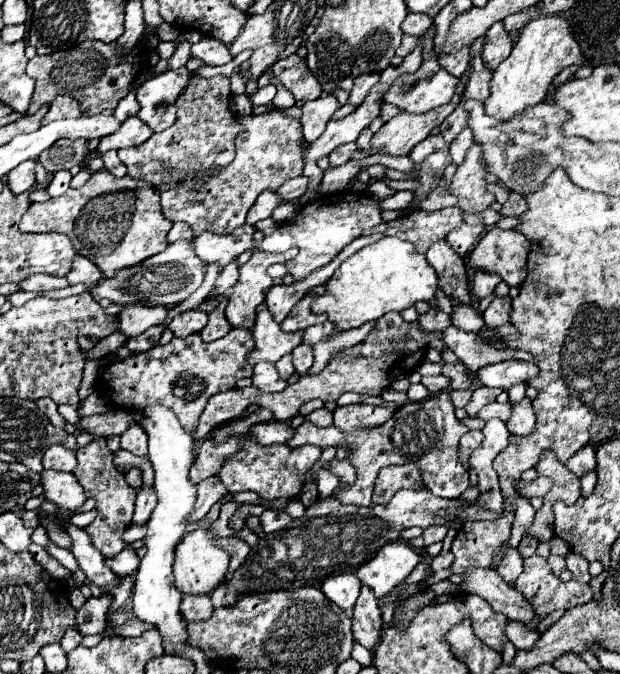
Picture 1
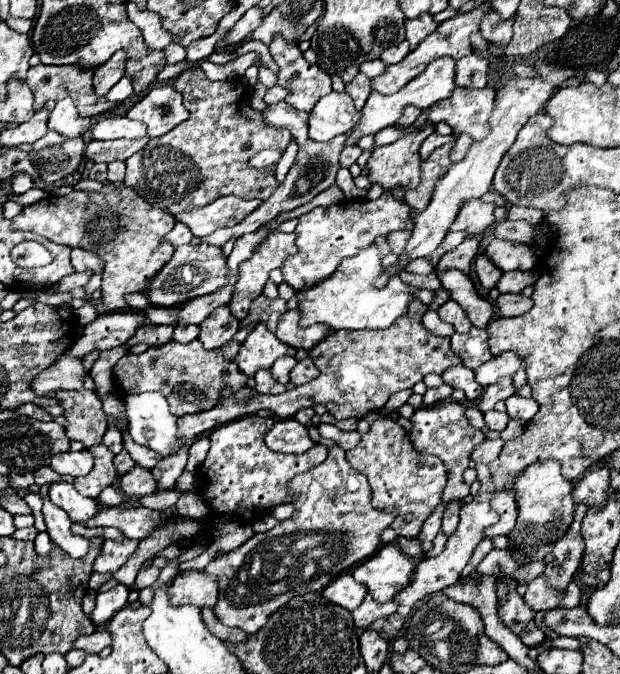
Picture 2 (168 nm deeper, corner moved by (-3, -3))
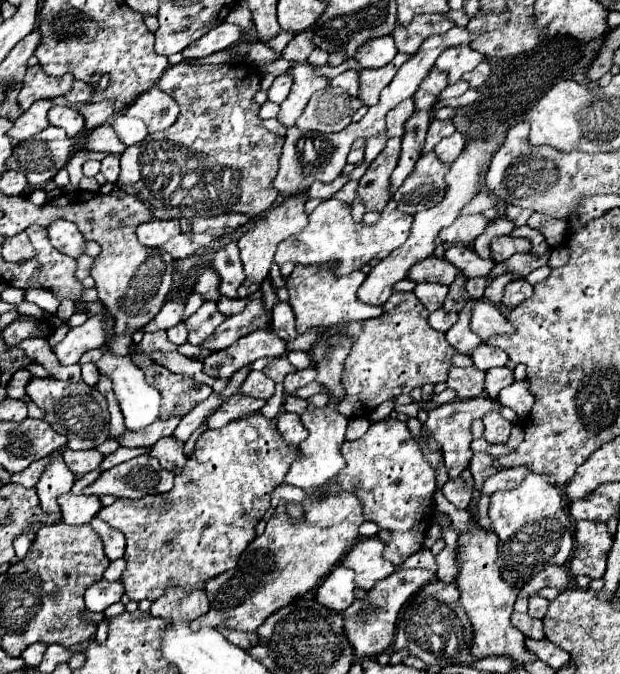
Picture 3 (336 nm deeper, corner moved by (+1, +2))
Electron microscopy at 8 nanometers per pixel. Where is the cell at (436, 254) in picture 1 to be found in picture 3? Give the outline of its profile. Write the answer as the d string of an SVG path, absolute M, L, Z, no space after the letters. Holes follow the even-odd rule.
M480 299L472 309L470 329L482 339L488 341L492 335L514 333L516 327L486 299Z

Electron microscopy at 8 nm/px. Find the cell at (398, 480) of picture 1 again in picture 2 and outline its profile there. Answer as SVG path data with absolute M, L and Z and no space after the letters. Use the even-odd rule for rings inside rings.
M382 418L370 424L370 430L362 434L358 446L346 452L346 460L352 464L352 468L356 468L368 478L372 488L372 506L376 510L398 510L398 516L390 528L394 528L398 536L416 538L424 520L440 504L440 496L448 480L446 468L440 458L416 454L412 450L412 444L408 442L406 430L398 426L398 422Z

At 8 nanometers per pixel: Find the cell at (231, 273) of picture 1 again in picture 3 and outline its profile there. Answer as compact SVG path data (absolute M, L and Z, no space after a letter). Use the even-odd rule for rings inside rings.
M166 301L160 309L160 313L142 329L142 331L148 331L148 333L154 333L154 331L160 331L160 329L170 329L174 325L180 323L180 317L184 313L184 303L182 301Z

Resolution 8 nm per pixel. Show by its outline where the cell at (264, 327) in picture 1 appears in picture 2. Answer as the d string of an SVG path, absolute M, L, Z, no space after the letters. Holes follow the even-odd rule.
M258 322L256 328L244 340L244 346L238 352L236 362L240 364L240 370L244 370L244 374L254 376L262 368L266 368L266 370L272 368L276 358L280 358L280 356L294 356L294 354L296 354L296 348L280 342L266 328L264 322Z

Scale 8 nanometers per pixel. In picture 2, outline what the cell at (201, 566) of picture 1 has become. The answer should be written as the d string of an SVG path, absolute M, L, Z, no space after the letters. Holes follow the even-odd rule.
M180 570L168 590L174 606L192 604L198 608L214 606L218 600L218 578L206 570Z

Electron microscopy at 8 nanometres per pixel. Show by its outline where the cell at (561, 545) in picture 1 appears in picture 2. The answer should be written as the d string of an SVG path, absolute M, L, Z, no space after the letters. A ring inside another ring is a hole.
M578 504L574 512L574 520L570 524L570 532L553 544L552 552L546 556L546 570L550 586L560 592L566 592L570 578L578 572L584 554L584 542L578 536L578 528L582 518L586 516L588 506Z

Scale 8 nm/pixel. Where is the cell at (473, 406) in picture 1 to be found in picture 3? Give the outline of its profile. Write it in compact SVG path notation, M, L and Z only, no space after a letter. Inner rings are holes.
M500 367L500 369L488 369L486 371L486 393L496 399L500 389L508 387L514 383L514 371L510 371L508 367Z

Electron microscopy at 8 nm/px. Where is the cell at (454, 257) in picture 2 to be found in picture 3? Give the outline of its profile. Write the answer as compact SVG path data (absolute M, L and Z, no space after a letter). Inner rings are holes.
M428 257L420 263L416 263L410 273L408 279L414 283L442 283L442 285L450 285L458 275L458 269L448 263L448 261L440 261L436 257Z

